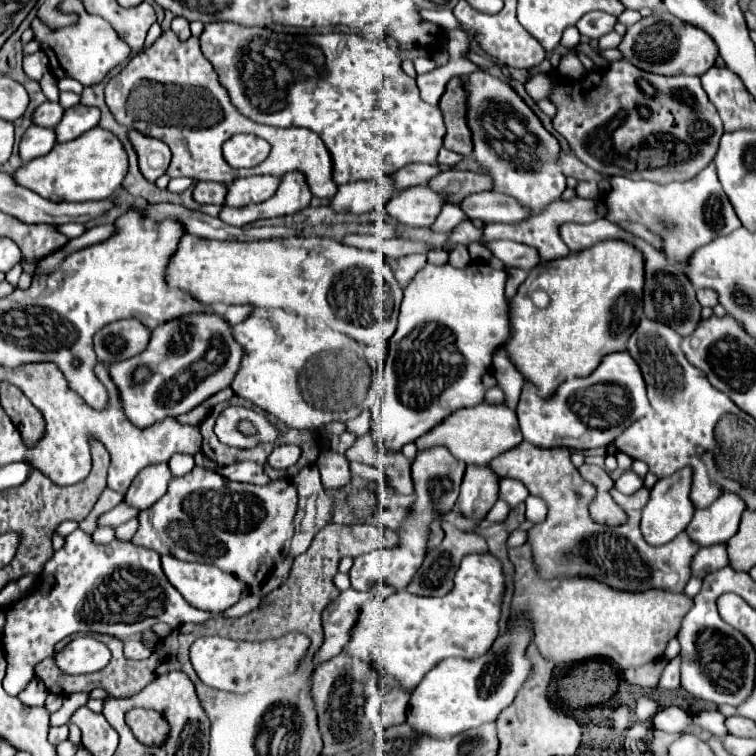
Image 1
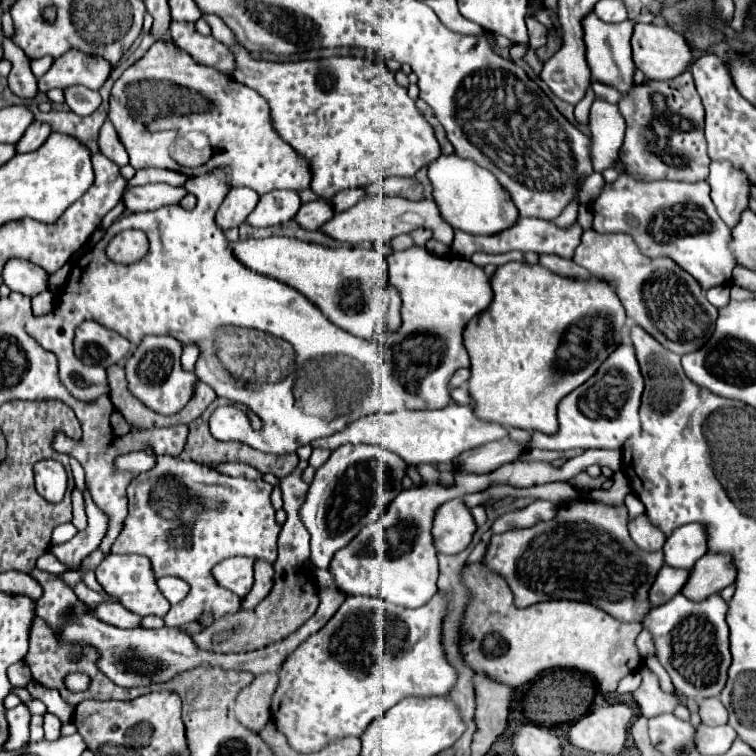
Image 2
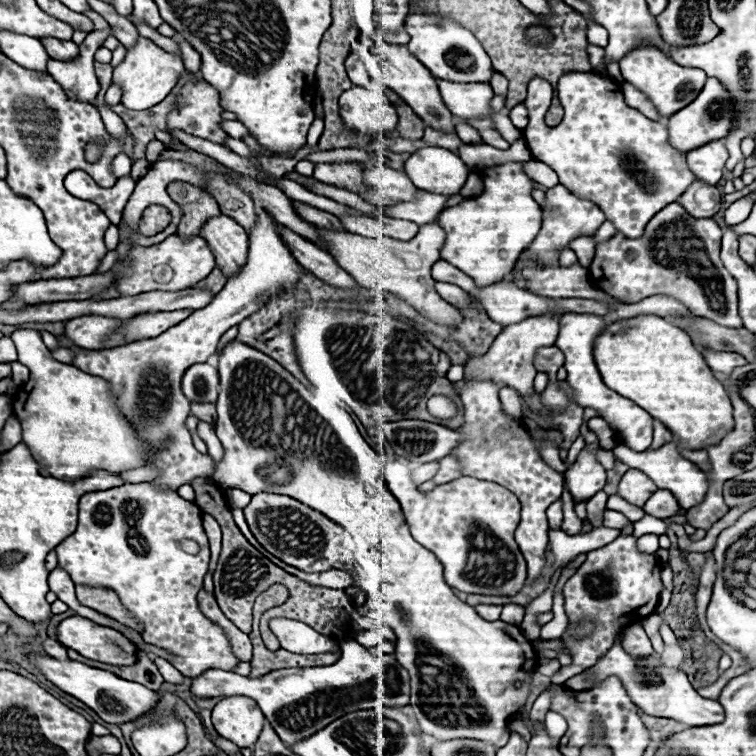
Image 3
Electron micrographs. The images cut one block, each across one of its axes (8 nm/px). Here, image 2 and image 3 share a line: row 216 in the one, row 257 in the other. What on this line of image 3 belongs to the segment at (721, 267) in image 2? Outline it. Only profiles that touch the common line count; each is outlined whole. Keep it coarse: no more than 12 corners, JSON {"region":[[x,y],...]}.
{"region":[[672,202],[588,268],[634,304],[666,294],[740,328],[722,228]]}

